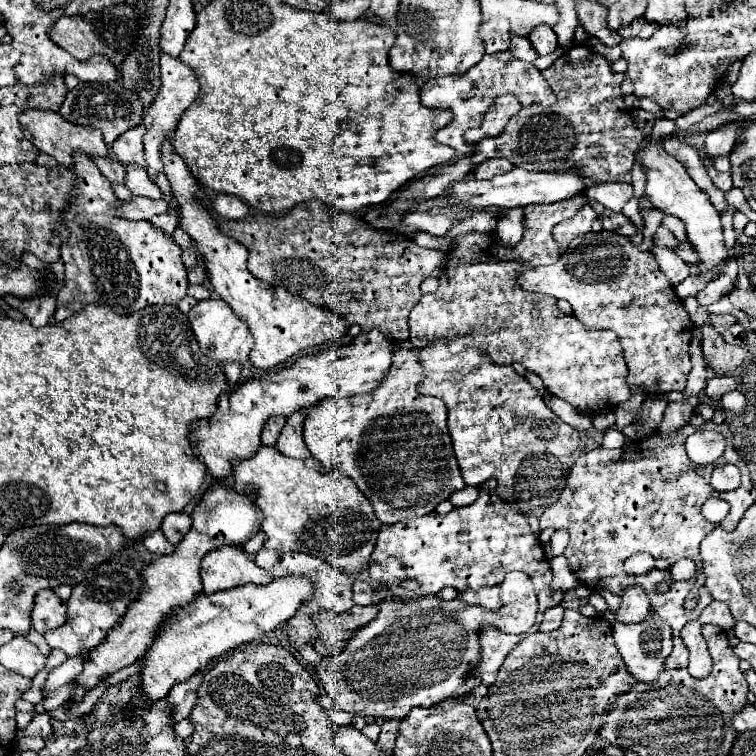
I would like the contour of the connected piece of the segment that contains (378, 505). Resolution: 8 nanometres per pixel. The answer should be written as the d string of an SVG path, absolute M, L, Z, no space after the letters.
M398 348L393 356L393 366L383 384L371 394L357 394L349 398L325 398L317 406L307 410L303 436L313 458L329 472L339 470L357 484L357 488L369 498L379 522L395 524L405 518L415 518L429 514L439 502L447 500L453 492L463 490L465 482L453 454L449 430L447 430L447 410L439 398L419 394L419 382L423 380L423 366L416 350Z

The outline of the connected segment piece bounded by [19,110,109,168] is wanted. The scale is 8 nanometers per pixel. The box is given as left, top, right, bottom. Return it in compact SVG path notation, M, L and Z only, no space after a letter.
M27 110L23 114L19 114L19 122L21 122L21 130L25 134L27 140L31 140L35 144L35 148L39 148L39 152L49 154L51 158L55 158L61 166L73 168L73 152L85 152L89 158L95 156L105 156L109 158L109 148L101 138L101 132L89 126L77 126L67 122L65 118L61 118L59 112L49 112L49 110Z

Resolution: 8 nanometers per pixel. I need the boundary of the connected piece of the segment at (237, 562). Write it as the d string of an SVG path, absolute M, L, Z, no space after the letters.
M221 546L211 550L201 562L201 578L205 594L231 590L243 584L269 584L273 582L267 570L259 568L255 560L235 546Z

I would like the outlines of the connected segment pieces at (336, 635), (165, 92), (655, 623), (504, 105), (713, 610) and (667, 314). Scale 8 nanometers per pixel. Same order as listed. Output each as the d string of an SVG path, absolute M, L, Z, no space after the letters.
M353 606L347 614L331 614L329 610L319 610L311 614L311 622L315 624L317 638L323 642L315 642L315 650L321 656L337 654L343 650L343 644L349 640L351 632L371 622L377 614L377 606Z
M167 54L161 56L161 82L163 82L163 86L161 86L155 102L147 110L147 116L145 116L147 134L143 136L147 172L149 172L153 182L163 172L163 162L161 162L161 146L163 146L163 142L165 140L173 140L173 134L175 134L175 128L177 128L177 122L179 122L181 114L185 112L185 108L189 108L193 104L193 100L199 94L199 82L197 82L195 74L191 72L191 68L185 66L181 60L171 58Z
M657 614L649 616L647 620L639 622L639 624L621 624L615 622L613 624L613 638L615 644L619 648L619 654L625 662L627 672L641 684L653 682L655 678L659 678L661 670L663 670L663 662L669 656L673 642L671 642L671 628L667 626L665 620L661 620Z
M515 96L497 98L497 102L485 114L485 122L479 128L475 128L475 130L467 130L465 132L467 144L477 144L483 138L501 134L503 126L507 126L511 116L515 116L519 110L521 110L521 104L515 100Z
M713 602L713 604L709 604L703 612L701 612L701 618L699 618L703 624L715 624L715 626L719 626L719 628L723 628L723 630L729 630L729 628L733 628L735 626L735 618L733 618L733 614L727 610L727 606L725 604L721 604L721 602Z
M607 230L579 234L575 240L571 240L567 252L563 252L563 256L555 264L523 270L519 276L519 284L531 292L541 292L557 300L567 300L573 308L573 316L583 326L615 332L623 346L623 356L629 368L627 384L631 388L631 394L641 390L645 396L663 396L675 390L681 392L685 388L687 374L691 372L691 318L683 302L677 298L671 282L667 282L667 276L659 270L653 254L639 250L639 246L631 242L631 238Z

